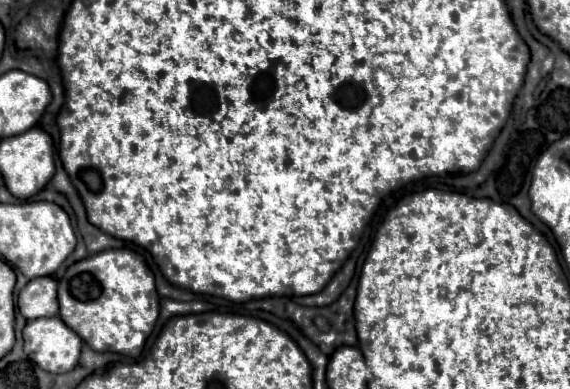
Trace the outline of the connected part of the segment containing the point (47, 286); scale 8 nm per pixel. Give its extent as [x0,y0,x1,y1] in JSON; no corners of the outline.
[19,277,59,319]

